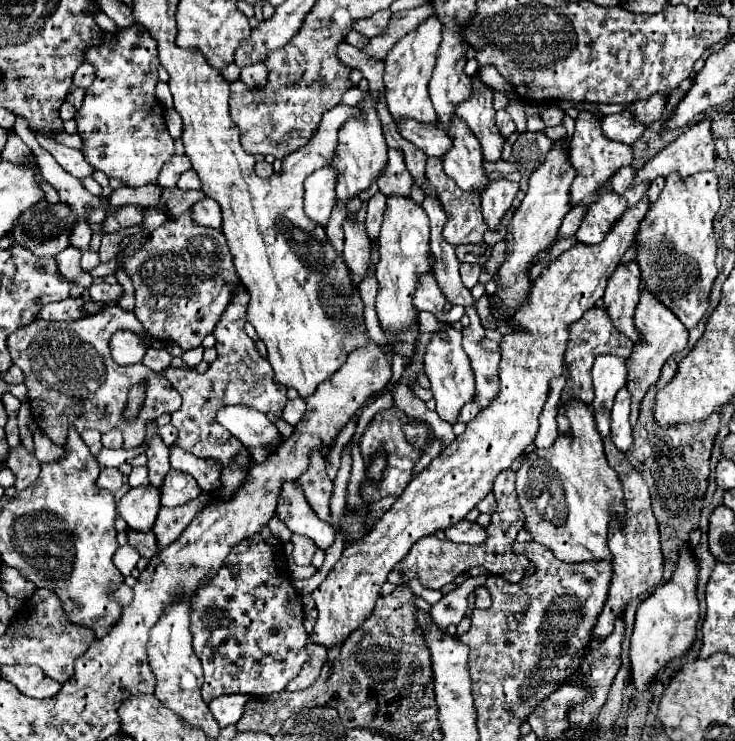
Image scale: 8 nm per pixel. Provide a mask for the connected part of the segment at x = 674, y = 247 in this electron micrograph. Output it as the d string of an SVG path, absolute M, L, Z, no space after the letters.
M705 171L679 179L675 173L667 177L665 189L659 201L649 207L641 221L641 233L637 241L637 265L641 279L653 295L665 303L679 321L693 329L709 307L709 293L717 277L715 253L717 243L713 235L713 219L719 211L717 173Z

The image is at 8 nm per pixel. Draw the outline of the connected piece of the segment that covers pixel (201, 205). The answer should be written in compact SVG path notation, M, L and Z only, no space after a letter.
M203 199L203 201L197 201L193 207L191 207L191 213L193 213L193 219L197 225L203 225L203 227L213 227L213 229L219 229L221 227L221 213L219 213L219 203L213 201L213 199Z

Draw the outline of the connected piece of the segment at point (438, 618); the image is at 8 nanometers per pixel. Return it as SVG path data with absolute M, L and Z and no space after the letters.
M489 573L487 575L479 575L479 577L467 577L459 587L455 587L451 593L443 595L441 601L437 601L431 607L431 617L433 617L435 625L445 629L443 633L449 633L449 627L457 627L459 625L459 621L463 619L463 615L467 611L467 597L477 587L483 587L487 577L489 577Z

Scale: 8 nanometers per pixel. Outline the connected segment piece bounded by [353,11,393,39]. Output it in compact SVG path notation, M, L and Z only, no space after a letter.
M379 11L379 13L375 13L373 17L369 17L369 19L365 19L365 21L357 21L355 23L355 31L359 31L359 33L363 33L365 37L377 37L379 33L383 33L385 29L387 29L387 25L389 25L389 19L391 19L391 11Z

